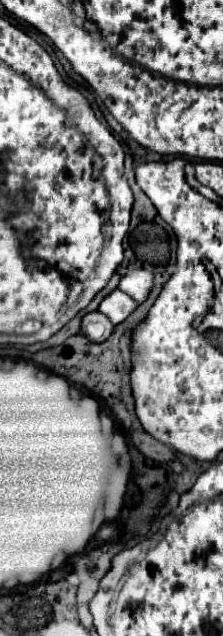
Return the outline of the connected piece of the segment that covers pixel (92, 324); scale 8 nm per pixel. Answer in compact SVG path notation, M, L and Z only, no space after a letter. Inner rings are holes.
M99 311L87 313L83 317L83 335L87 335L93 343L101 343L101 341L109 339L113 329L115 329L115 325L105 315L101 315Z

